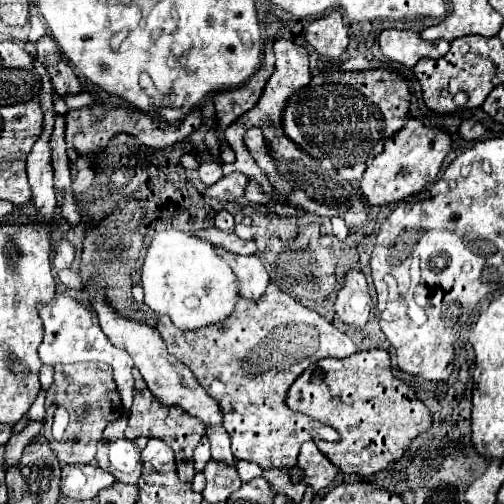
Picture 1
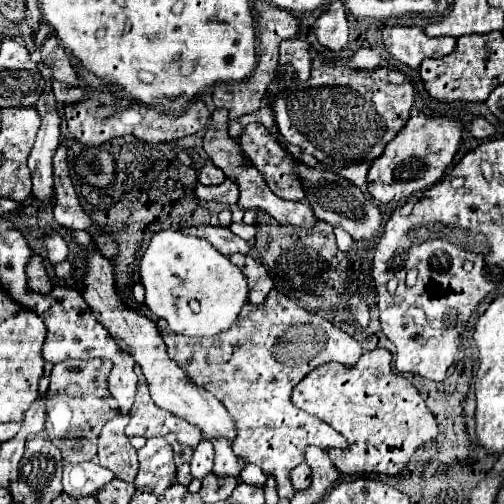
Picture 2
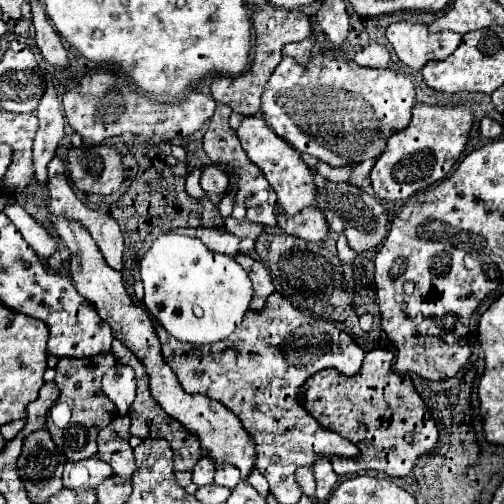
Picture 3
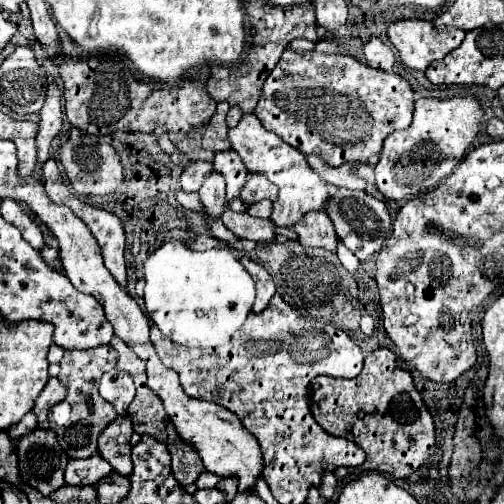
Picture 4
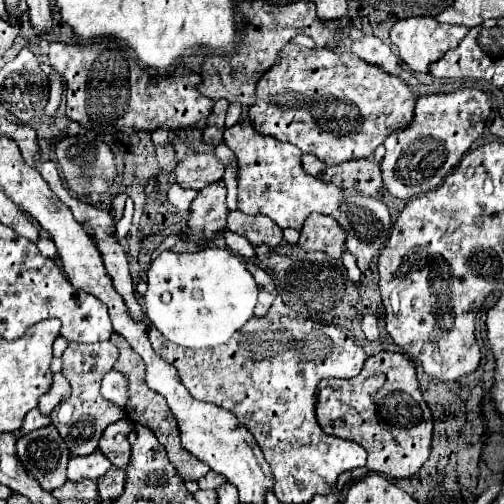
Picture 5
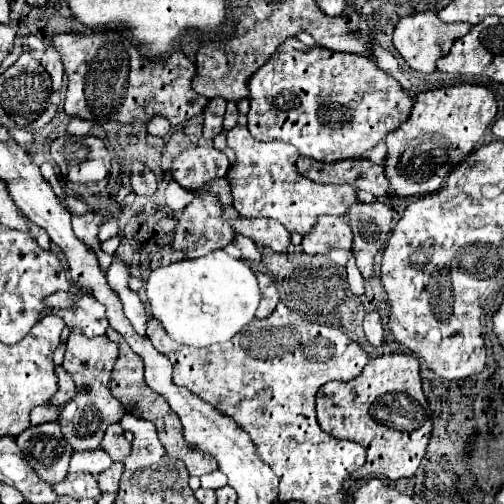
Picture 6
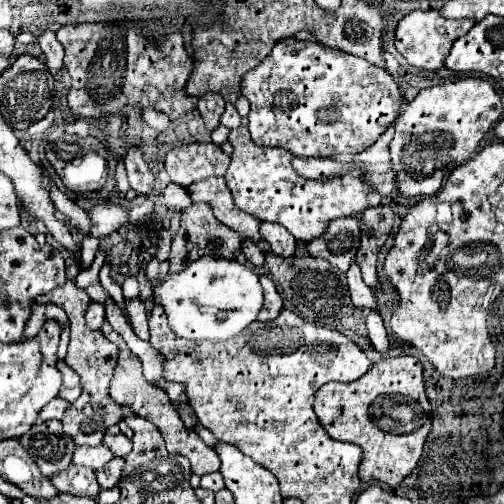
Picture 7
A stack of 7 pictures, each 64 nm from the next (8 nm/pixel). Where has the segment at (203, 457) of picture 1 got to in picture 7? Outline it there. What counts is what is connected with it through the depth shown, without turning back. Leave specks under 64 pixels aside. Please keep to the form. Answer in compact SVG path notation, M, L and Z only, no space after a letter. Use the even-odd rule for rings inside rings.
M214 472L214 474L202 476L200 486L206 488L206 490L210 490L210 492L220 492L224 488L224 478L220 476L220 472Z

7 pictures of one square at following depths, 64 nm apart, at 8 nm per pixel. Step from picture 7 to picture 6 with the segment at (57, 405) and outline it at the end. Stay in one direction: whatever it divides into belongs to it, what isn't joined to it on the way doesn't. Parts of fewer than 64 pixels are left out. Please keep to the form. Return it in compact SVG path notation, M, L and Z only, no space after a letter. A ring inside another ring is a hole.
M44 404L32 410L32 424L42 424L42 422L50 422L58 418L58 406L52 404Z

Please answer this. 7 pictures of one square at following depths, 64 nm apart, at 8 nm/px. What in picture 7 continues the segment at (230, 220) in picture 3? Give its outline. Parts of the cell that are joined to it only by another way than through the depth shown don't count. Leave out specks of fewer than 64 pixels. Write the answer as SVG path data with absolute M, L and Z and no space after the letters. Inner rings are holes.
M262 222L260 224L260 234L274 254L284 256L284 258L290 258L290 256L296 254L296 238L290 232L280 230L276 224Z

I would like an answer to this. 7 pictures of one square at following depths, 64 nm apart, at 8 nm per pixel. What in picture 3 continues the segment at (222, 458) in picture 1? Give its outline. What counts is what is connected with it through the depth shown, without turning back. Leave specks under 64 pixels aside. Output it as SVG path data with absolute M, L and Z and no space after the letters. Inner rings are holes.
M218 464L216 468L216 484L218 486L226 486L226 488L234 488L240 482L240 472L236 468L232 468L230 464Z

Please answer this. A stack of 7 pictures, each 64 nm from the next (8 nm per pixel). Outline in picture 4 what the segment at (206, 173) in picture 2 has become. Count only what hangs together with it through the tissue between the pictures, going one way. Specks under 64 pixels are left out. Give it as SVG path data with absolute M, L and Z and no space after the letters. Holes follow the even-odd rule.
M214 172L212 176L208 176L208 180L204 180L202 188L198 190L200 194L200 204L206 216L210 218L222 218L224 212L224 204L226 204L226 182L224 176L220 172Z

